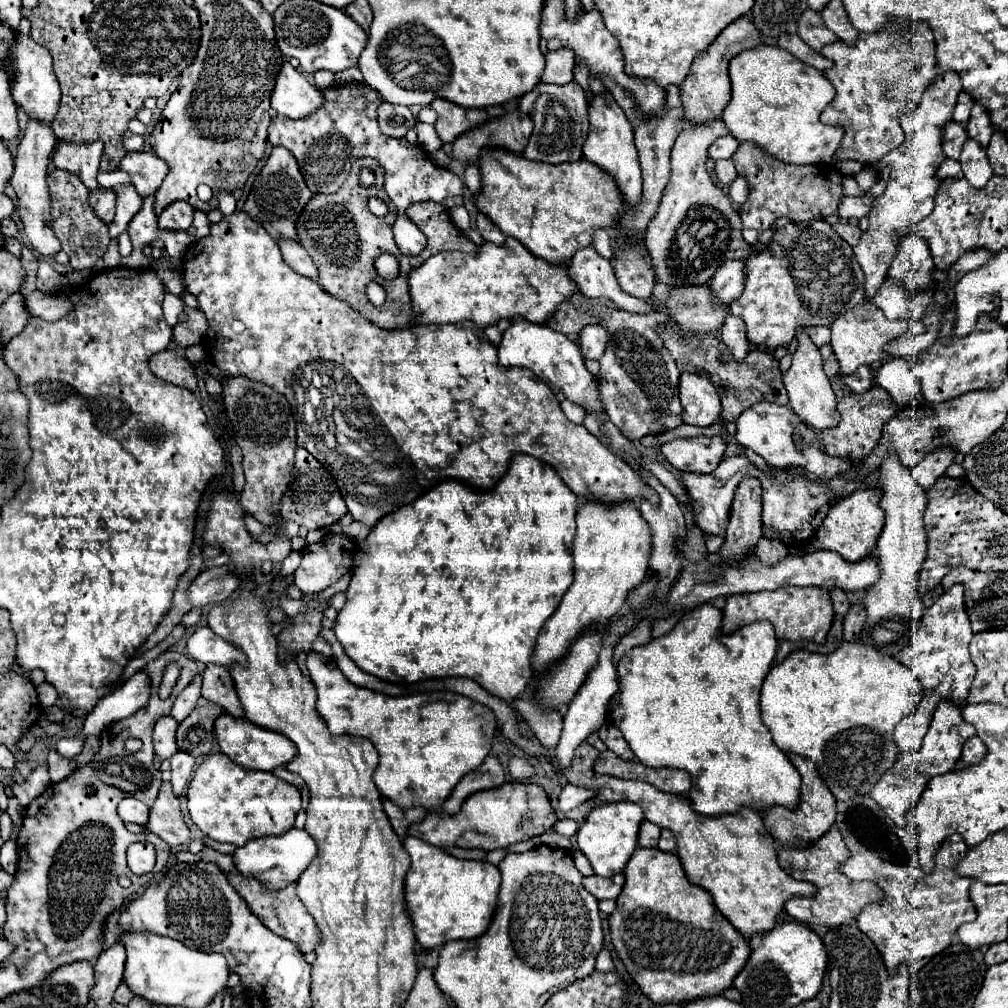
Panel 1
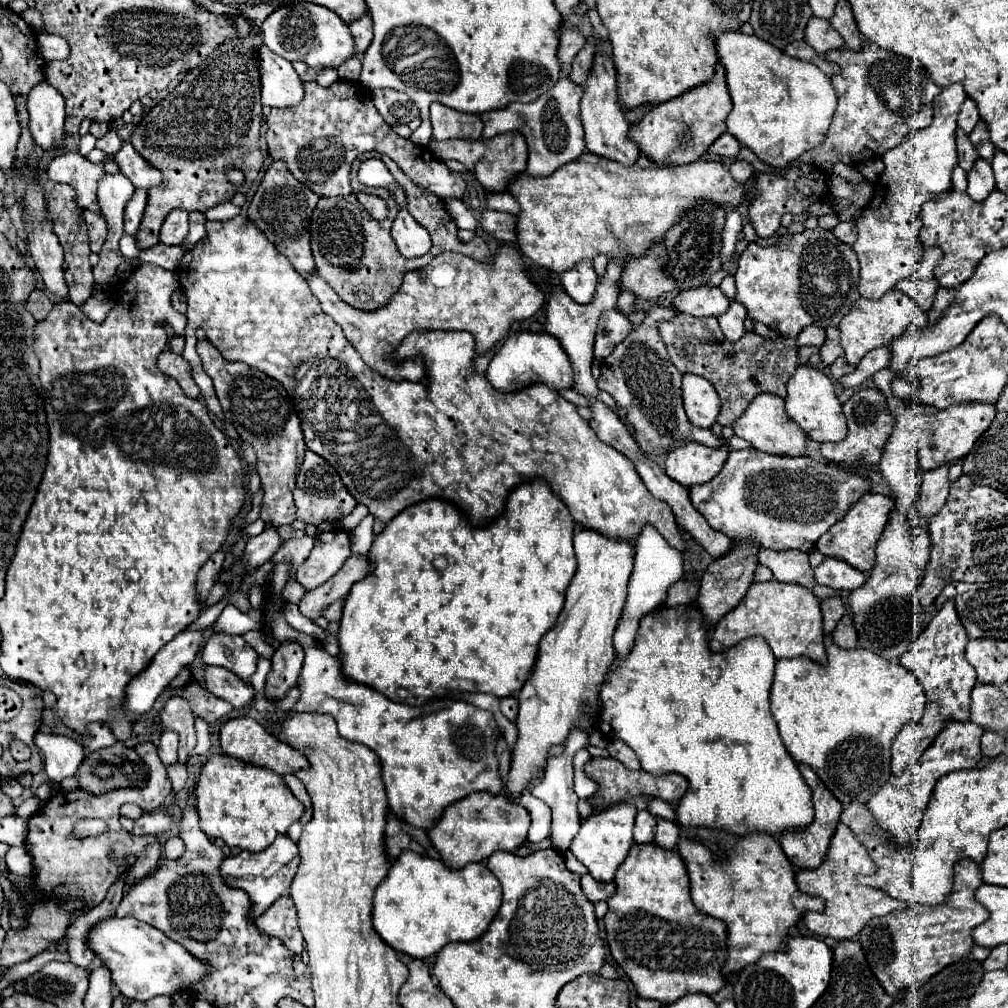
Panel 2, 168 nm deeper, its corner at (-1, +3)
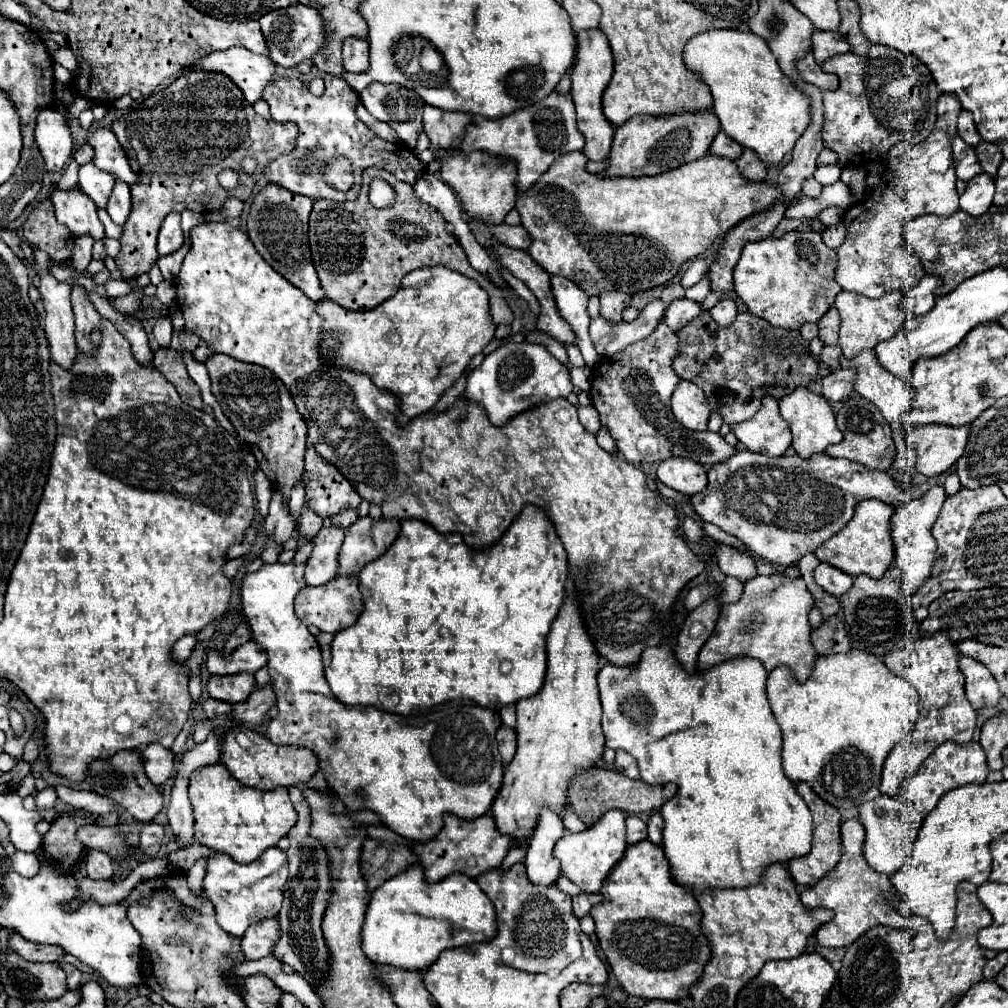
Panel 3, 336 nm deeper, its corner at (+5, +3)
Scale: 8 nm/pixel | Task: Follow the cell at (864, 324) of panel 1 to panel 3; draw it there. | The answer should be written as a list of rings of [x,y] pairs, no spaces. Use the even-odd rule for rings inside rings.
[[[891,290],[875,300],[865,298],[861,294],[855,294],[855,292],[841,292],[835,300],[835,308],[839,310],[839,316],[841,316],[839,346],[843,350],[843,356],[851,360],[861,350],[873,350],[879,342],[891,338],[907,318],[905,310],[901,308],[901,300],[903,300],[901,290]]]

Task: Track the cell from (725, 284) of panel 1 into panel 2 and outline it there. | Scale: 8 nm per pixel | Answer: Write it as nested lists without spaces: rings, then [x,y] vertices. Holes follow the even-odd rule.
[[[693,288],[693,290],[681,290],[675,296],[675,310],[689,314],[689,316],[721,316],[729,308],[729,300],[719,288]]]

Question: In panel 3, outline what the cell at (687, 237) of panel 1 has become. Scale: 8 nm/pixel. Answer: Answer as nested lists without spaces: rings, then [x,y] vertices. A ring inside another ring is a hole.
[[[613,290],[613,292],[603,292],[599,298],[601,298],[601,316],[611,318],[611,322],[621,322],[621,312],[623,308],[629,306],[631,294]]]

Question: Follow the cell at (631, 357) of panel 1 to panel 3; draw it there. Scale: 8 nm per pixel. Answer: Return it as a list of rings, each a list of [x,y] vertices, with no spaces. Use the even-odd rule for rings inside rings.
[[[661,320],[649,338],[639,340],[623,348],[621,352],[597,362],[595,366],[597,372],[591,372],[591,390],[589,390],[591,402],[599,412],[601,424],[613,434],[613,438],[617,440],[617,448],[625,456],[627,462],[663,462],[671,456],[685,456],[703,466],[725,462],[735,452],[735,446],[729,446],[717,432],[709,432],[709,430],[695,432],[695,430],[685,428],[671,412],[671,394],[681,380],[671,370],[671,358],[675,356],[675,350],[677,350],[677,336]],[[647,436],[655,436],[657,442],[641,442]]]

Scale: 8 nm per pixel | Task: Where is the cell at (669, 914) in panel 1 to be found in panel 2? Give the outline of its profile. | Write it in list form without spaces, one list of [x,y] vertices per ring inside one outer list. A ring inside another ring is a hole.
[[[655,842],[635,844],[629,850],[625,862],[615,872],[613,882],[617,884],[617,890],[607,900],[609,912],[603,918],[607,942],[611,948],[611,956],[625,970],[625,974],[629,976],[641,998],[657,1000],[661,1004],[673,1004],[685,994],[703,992],[707,996],[713,996],[727,984],[727,980],[721,976],[727,952],[725,922],[713,916],[705,916],[695,908],[695,904],[691,902],[691,884],[689,884],[687,866],[675,848],[665,850]]]

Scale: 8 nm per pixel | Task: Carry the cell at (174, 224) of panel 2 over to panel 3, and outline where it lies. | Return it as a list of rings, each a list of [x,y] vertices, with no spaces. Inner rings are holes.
[[[177,212],[167,214],[167,218],[161,224],[159,238],[157,238],[157,252],[159,256],[171,254],[179,250],[183,244],[183,232],[181,232],[181,218]]]

